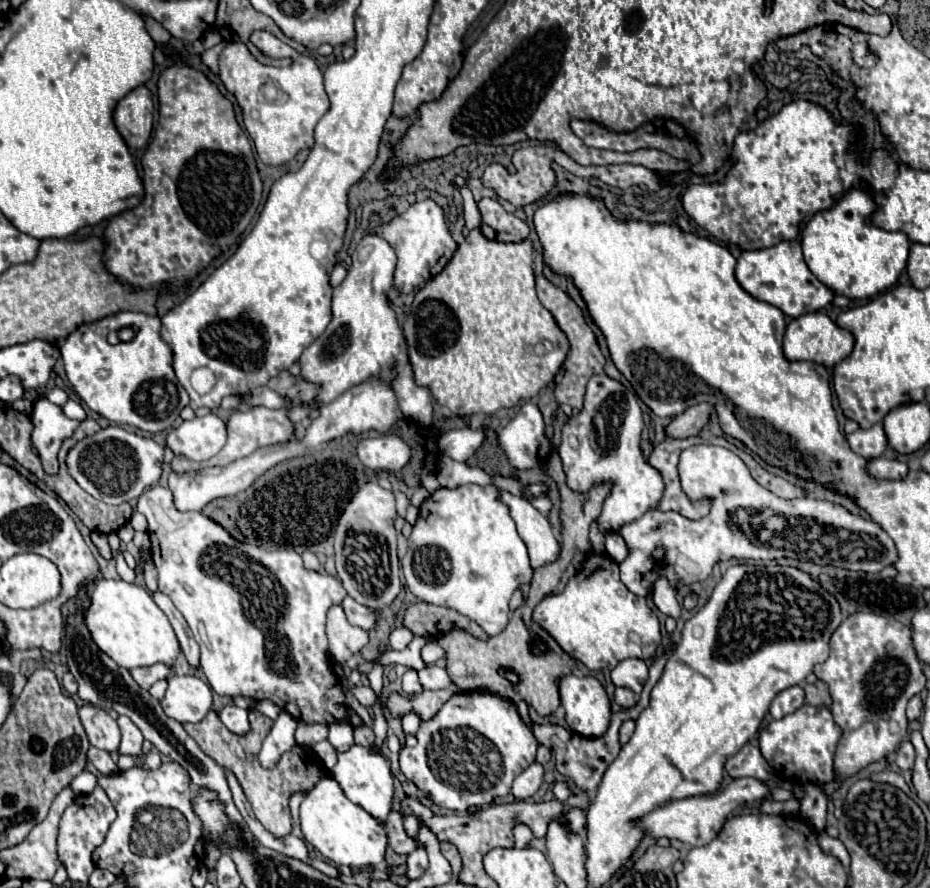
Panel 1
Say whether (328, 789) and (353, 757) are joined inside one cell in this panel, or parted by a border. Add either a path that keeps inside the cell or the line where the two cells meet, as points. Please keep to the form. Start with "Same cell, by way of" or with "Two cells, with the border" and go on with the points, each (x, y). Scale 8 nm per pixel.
Two cells, with the border (328, 774), (338, 782), (346, 798), (349, 798), (354, 804), (358, 804), (359, 807), (364, 808), (368, 814), (374, 816), (381, 823), (385, 823)

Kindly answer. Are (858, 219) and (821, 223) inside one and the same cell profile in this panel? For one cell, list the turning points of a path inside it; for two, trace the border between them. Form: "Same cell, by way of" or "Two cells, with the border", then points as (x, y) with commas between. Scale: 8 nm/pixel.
Same cell, by way of (852, 228), (843, 232), (826, 230)

